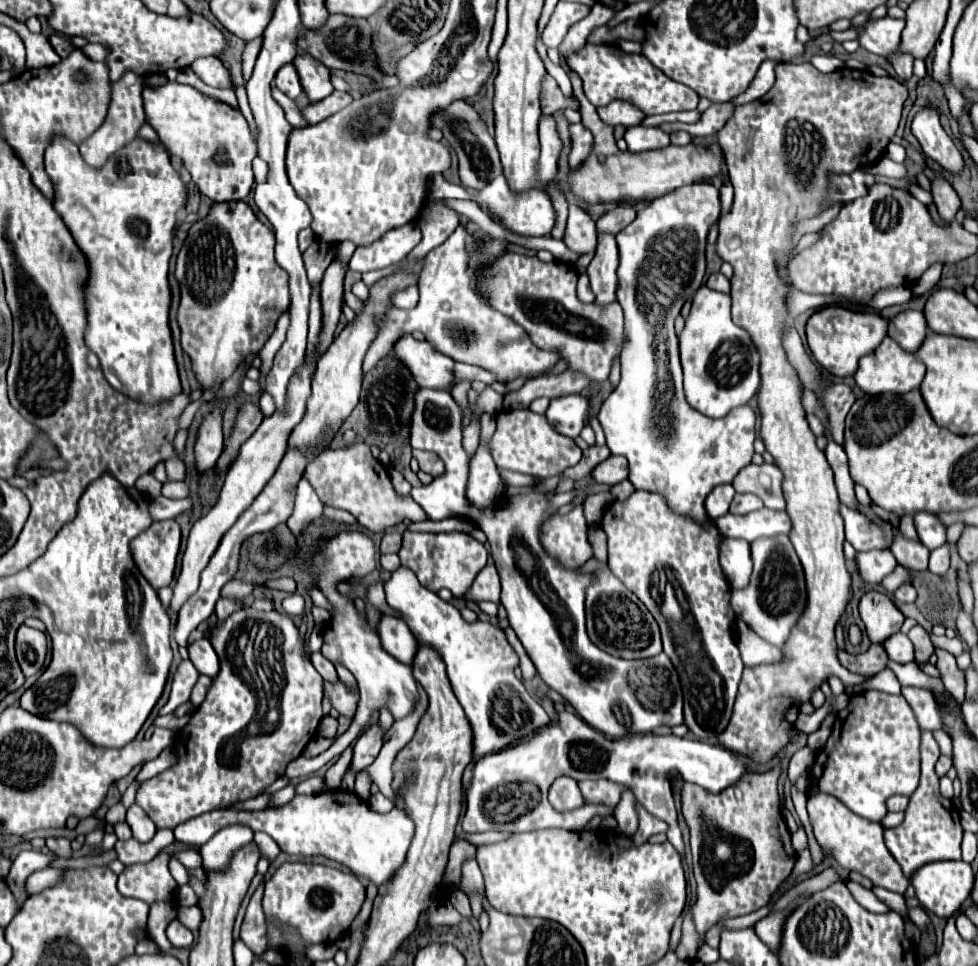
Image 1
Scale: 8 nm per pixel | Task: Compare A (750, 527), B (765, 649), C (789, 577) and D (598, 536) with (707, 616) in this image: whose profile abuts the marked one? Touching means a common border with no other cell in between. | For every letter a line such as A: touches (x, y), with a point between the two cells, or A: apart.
A: touches (718, 529)
B: touches (736, 643)
C: touches (731, 606)
D: touches (606, 542)

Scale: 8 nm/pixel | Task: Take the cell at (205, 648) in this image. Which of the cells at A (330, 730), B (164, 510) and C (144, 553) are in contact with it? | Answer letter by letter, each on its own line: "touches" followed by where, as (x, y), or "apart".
A: apart
B: apart
C: apart

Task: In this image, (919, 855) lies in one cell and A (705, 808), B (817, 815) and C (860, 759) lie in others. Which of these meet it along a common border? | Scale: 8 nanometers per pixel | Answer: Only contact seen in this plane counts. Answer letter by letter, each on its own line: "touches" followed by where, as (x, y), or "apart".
A: apart
B: touches (893, 856)
C: touches (919, 763)

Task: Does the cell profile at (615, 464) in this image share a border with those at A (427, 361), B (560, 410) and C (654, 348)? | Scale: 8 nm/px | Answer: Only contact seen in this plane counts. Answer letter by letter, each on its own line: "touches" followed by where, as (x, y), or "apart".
A: apart
B: apart
C: touches (627, 463)

